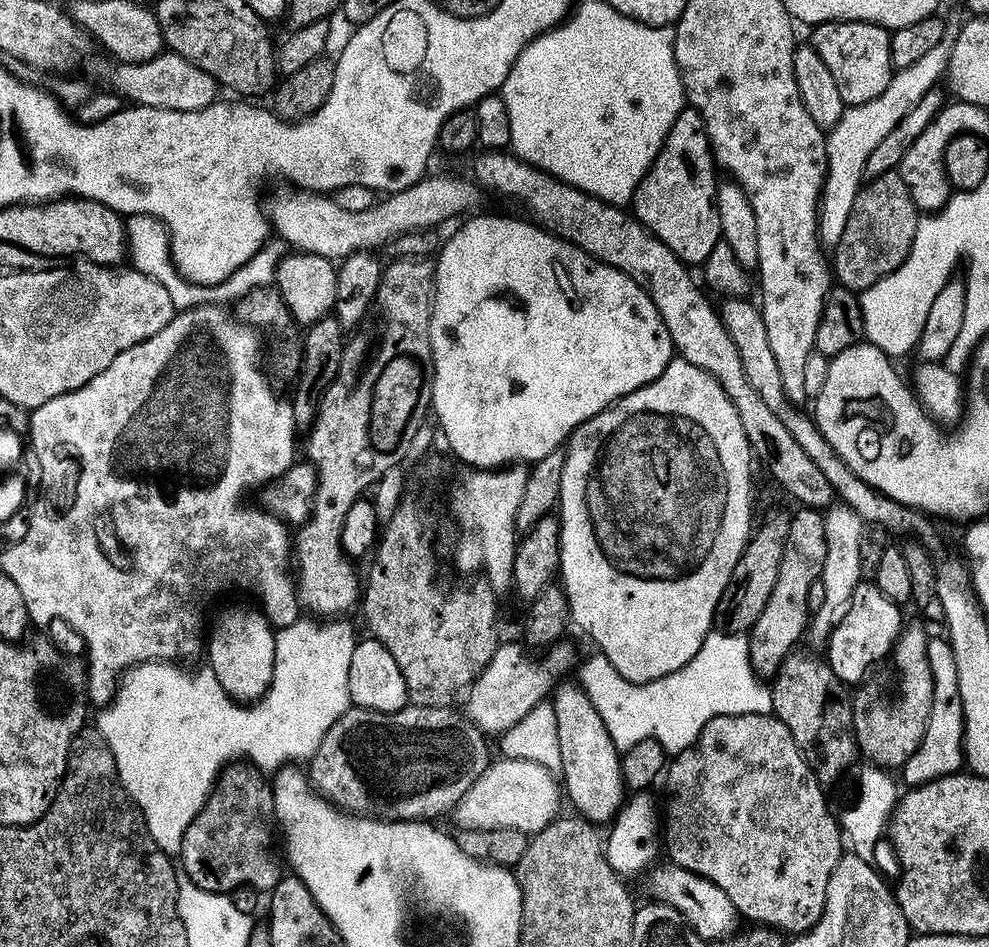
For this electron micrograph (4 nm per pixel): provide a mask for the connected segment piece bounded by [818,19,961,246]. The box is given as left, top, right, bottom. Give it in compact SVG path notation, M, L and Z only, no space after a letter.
M947 21L944 37L934 50L929 50L918 62L913 62L905 68L897 68L892 73L890 82L878 98L870 98L870 102L862 102L845 107L842 118L827 133L826 158L828 169L824 175L824 188L820 191L820 219L818 221L818 239L821 245L835 246L846 227L846 220L850 215L850 208L854 205L854 198L859 194L865 183L864 171L866 160L877 149L878 142L890 133L890 130L910 114L922 102L924 95L930 89L941 83L942 77L948 70L948 59L952 53L958 34L960 33L961 21Z

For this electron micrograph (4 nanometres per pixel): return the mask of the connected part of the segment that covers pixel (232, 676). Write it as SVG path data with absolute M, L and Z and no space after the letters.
M232 608L220 616L216 625L211 625L210 635L206 640L207 667L216 675L222 690L236 702L255 702L268 693L274 678L274 650L276 649L276 632L263 611L252 608Z

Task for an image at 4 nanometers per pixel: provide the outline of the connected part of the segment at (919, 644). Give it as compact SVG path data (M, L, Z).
M905 623L890 653L893 666L904 672L898 676L900 696L896 696L891 681L867 681L851 697L854 736L859 755L863 759L865 756L865 761L885 770L903 769L904 763L918 750L930 719L931 703L934 701L934 678L927 658L930 636L928 632L924 633L925 625L920 624Z

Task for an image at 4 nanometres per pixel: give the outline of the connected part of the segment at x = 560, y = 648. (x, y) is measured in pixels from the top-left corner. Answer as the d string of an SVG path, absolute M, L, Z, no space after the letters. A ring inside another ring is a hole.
M564 638L557 640L541 655L545 655L541 660L527 656L532 654L526 651L523 643L497 643L490 662L480 671L480 676L472 683L471 688L467 689L468 701L464 708L462 707L463 715L485 734L503 734L510 731L515 724L522 722L522 718L526 718L526 714L530 714L530 710L549 699L550 693L561 678L564 678L560 676L566 675L572 667L572 671L577 667L576 648L566 641Z

